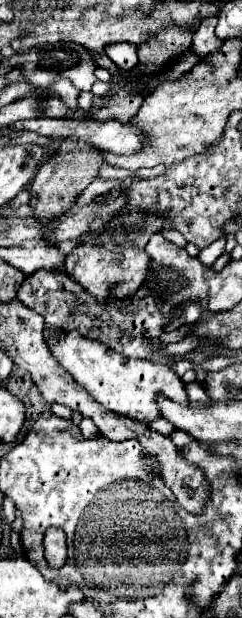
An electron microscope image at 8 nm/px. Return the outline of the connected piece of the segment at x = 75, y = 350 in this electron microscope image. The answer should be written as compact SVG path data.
M53 332L47 338L47 346L51 348L51 356L61 364L61 368L67 370L71 378L79 386L83 386L99 404L103 404L107 410L115 414L147 422L161 416L155 404L157 394L163 394L173 402L183 402L183 404L189 402L185 394L185 384L163 362L155 364L149 360L125 358L115 350L99 344L97 340L83 338L79 332L71 332L71 334Z

